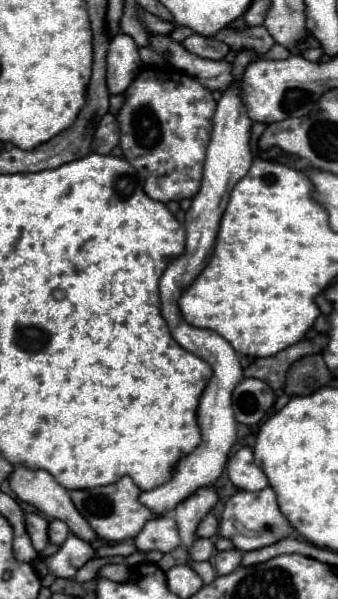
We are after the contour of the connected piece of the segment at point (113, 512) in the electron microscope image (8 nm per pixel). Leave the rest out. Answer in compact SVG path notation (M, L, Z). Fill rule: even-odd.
M122 477L120 481L106 485L106 487L94 487L88 491L70 491L70 499L72 499L74 507L82 513L82 517L86 517L86 521L90 523L94 533L100 539L112 541L112 543L136 537L140 533L140 529L144 527L144 523L156 517L152 511L148 511L144 505L140 505L138 495L140 495L140 489L134 485L134 481L130 477Z

